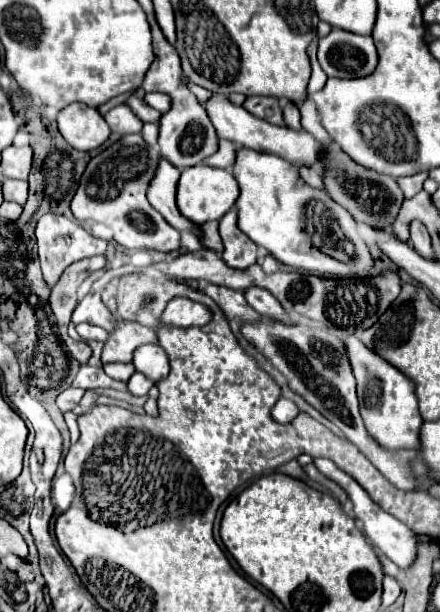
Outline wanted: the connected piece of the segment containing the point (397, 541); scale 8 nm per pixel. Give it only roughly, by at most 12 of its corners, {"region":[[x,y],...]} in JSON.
{"region":[[314,459],[354,503],[364,535],[400,569],[416,557],[414,531],[386,513],[330,459]]}

